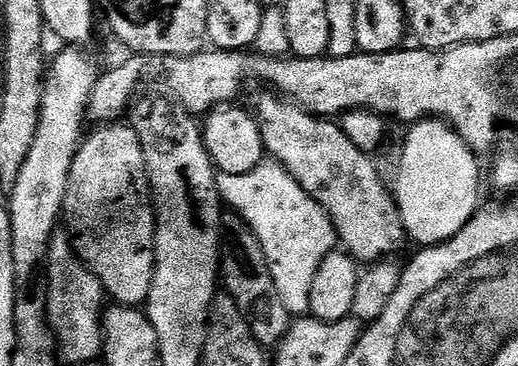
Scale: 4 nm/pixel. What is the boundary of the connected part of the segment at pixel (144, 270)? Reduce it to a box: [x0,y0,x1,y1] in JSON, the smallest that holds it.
[62,122,155,306]

